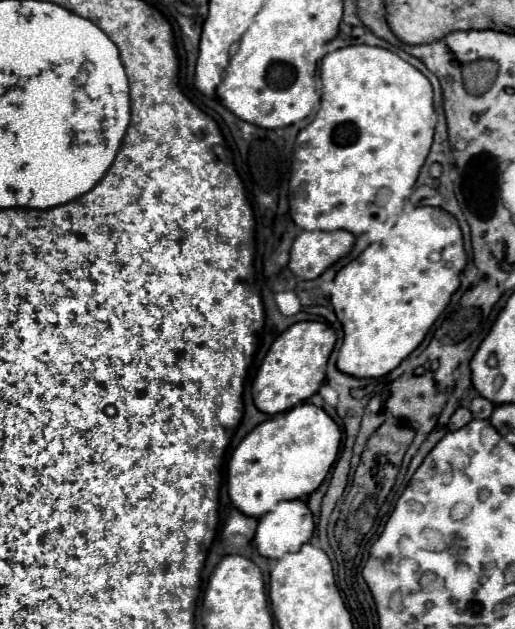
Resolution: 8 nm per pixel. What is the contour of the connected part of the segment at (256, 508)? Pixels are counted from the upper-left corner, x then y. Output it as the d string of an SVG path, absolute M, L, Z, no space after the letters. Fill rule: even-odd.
M302 403L296 405L290 411L284 411L264 423L260 423L258 427L254 427L236 447L236 451L230 457L228 463L228 493L232 503L250 517L260 517L268 511L272 511L274 503L282 501L282 499L306 499L312 491L316 491L320 487L320 483L324 481L324 477L328 475L332 463L338 459L342 441L342 433L340 428L332 417L312 405L312 403Z

